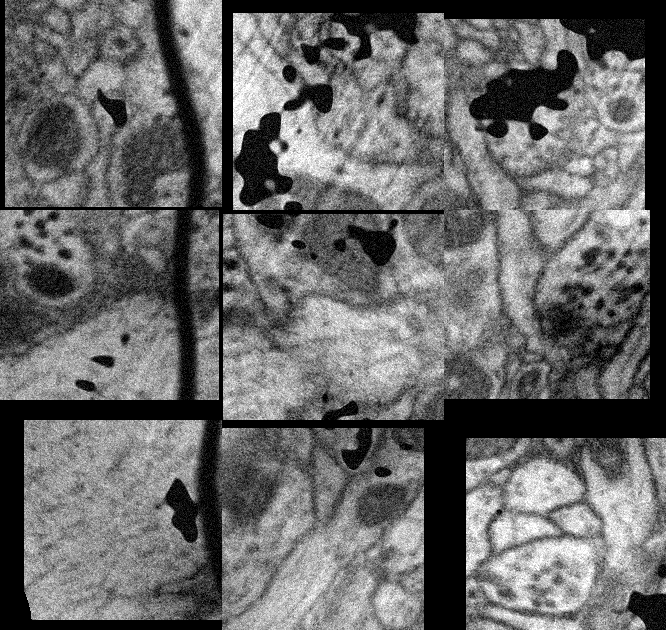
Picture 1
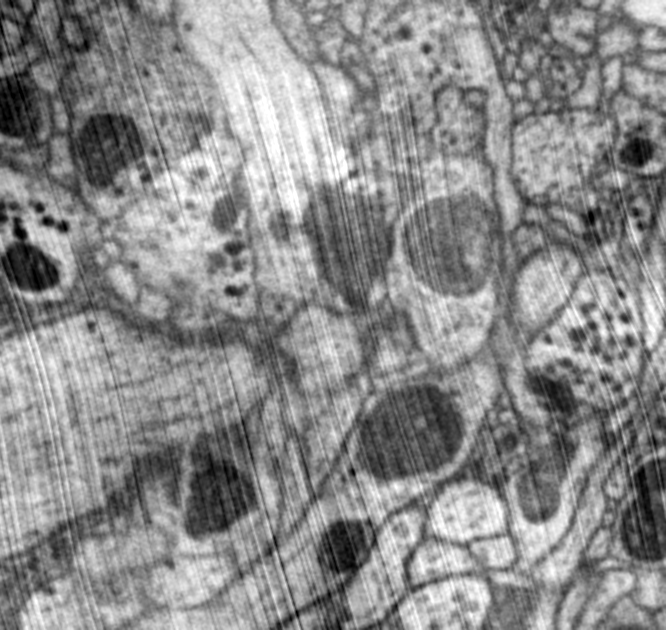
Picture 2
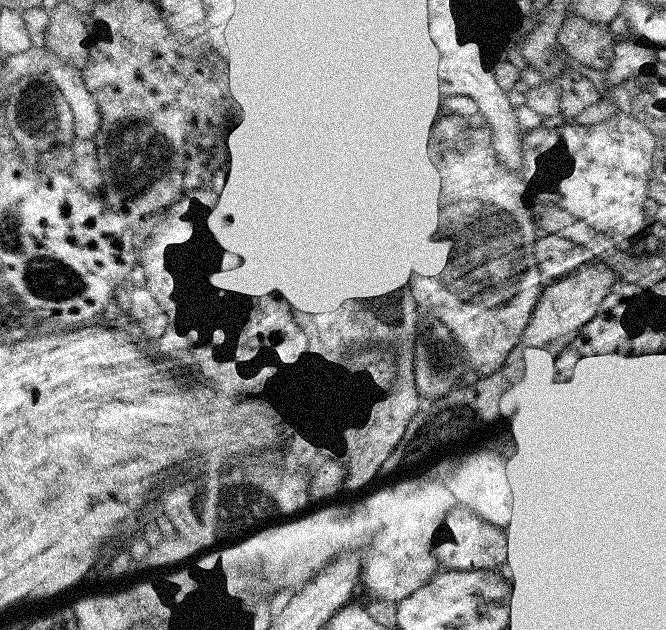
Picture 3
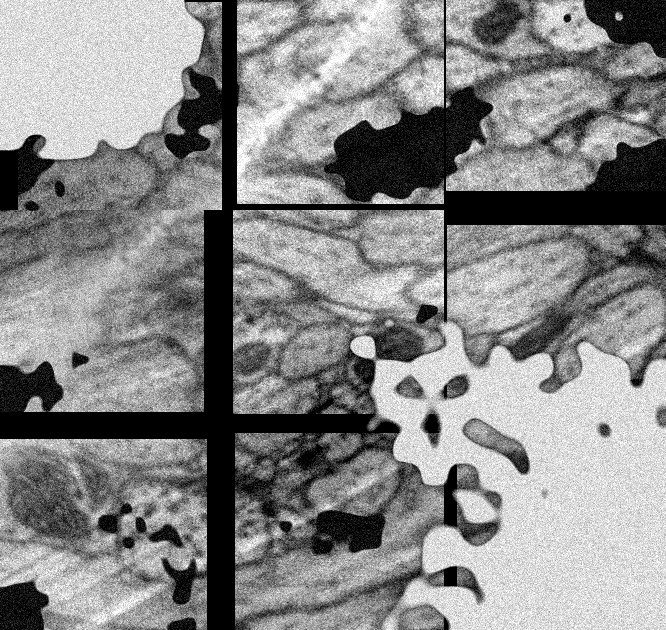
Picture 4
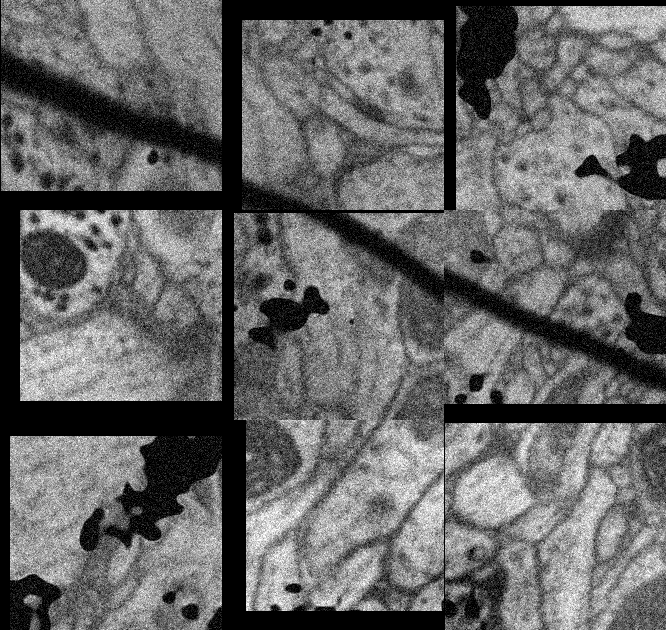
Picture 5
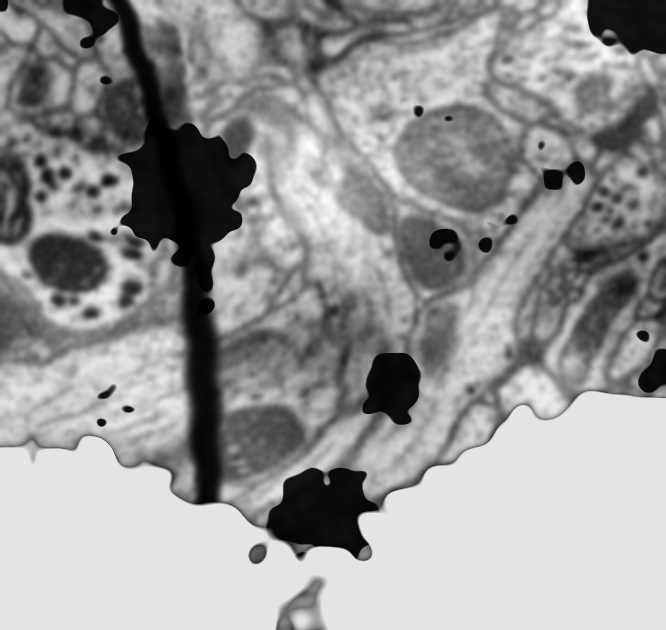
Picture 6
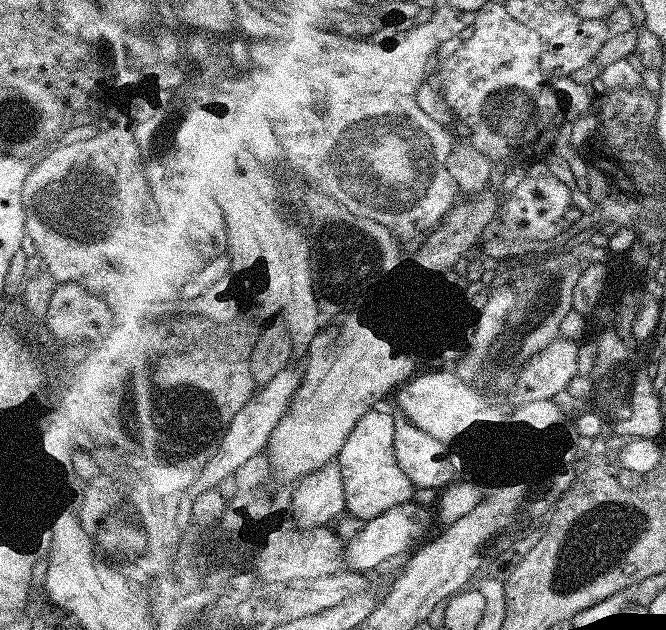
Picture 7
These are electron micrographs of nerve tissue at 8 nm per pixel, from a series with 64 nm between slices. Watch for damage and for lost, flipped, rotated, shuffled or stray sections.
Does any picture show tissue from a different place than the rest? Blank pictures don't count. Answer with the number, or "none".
4

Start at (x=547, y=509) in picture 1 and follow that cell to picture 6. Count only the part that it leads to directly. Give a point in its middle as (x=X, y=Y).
(x=533, y=400)

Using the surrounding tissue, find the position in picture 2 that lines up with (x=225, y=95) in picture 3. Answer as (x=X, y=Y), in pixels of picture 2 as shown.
(x=197, y=93)

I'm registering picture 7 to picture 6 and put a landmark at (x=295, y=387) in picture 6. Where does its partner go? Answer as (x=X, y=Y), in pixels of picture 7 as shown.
(x=213, y=375)

